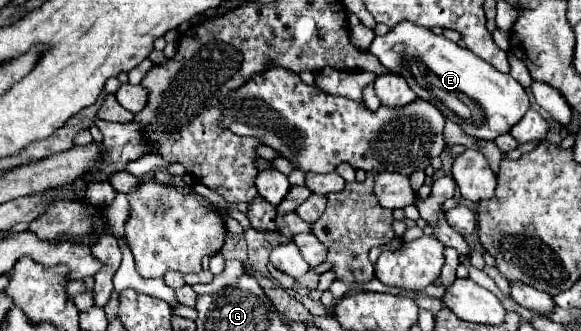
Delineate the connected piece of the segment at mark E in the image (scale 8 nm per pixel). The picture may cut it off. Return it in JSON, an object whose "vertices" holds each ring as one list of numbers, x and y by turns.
{"vertices":[[400,22,386,36,376,36,368,50,388,72,406,78,420,100,432,102,432,106,448,120,456,122,468,136,494,140,496,136,510,132,530,108,526,90,510,74,498,72,468,48,460,48,456,42,438,36,428,28,420,28,414,22]]}

